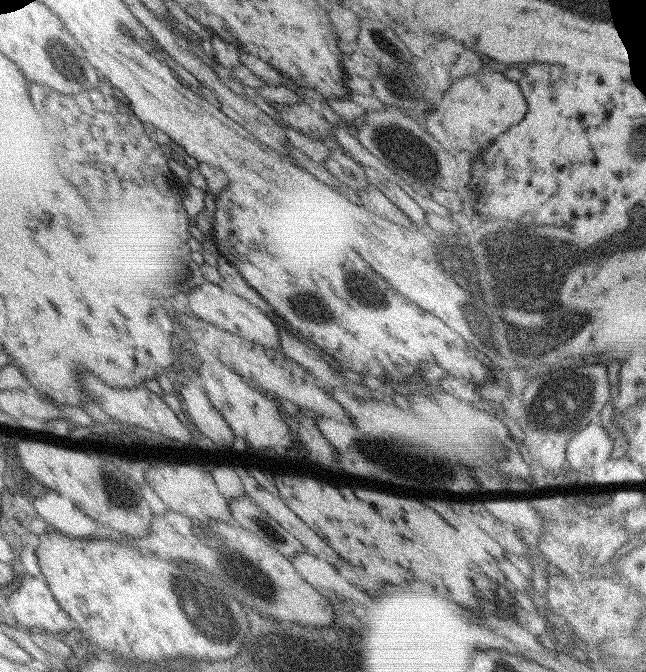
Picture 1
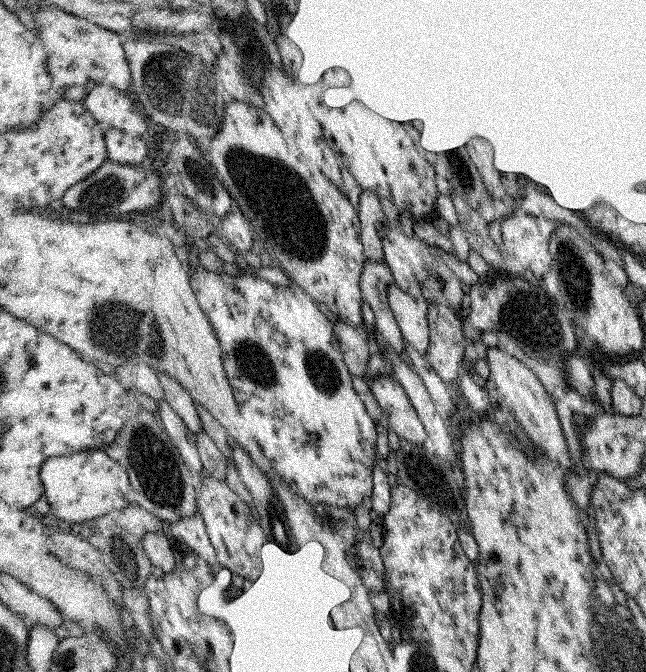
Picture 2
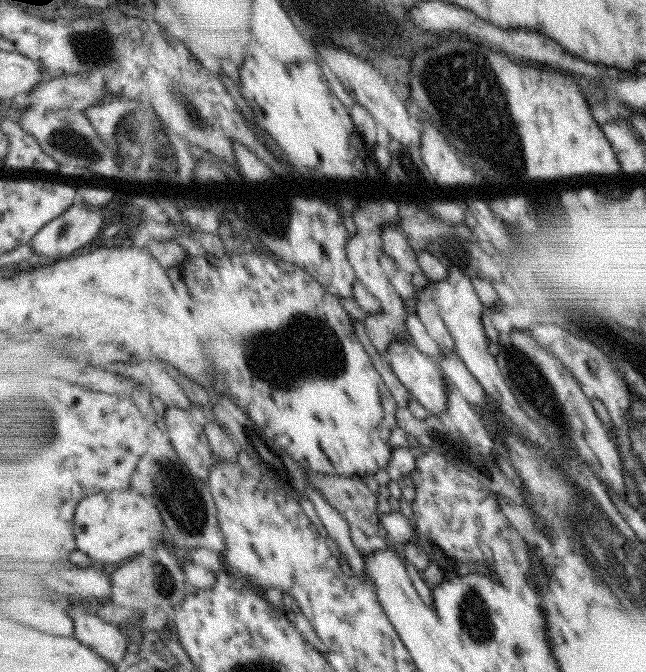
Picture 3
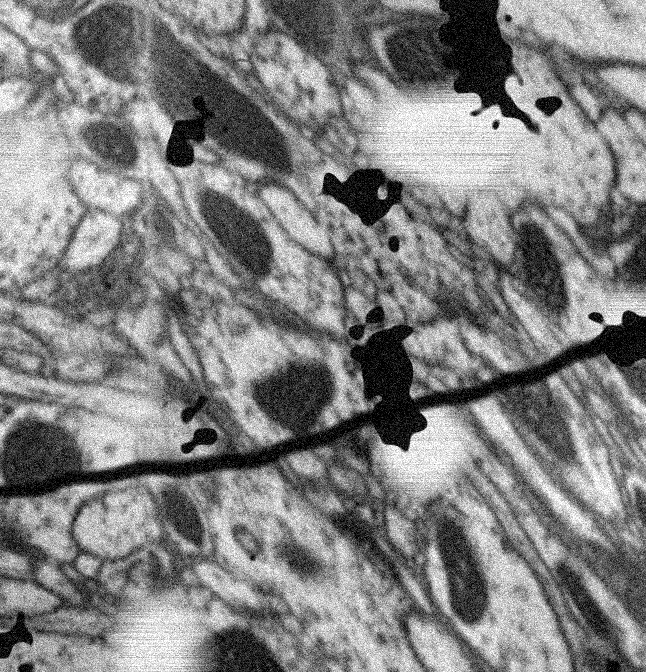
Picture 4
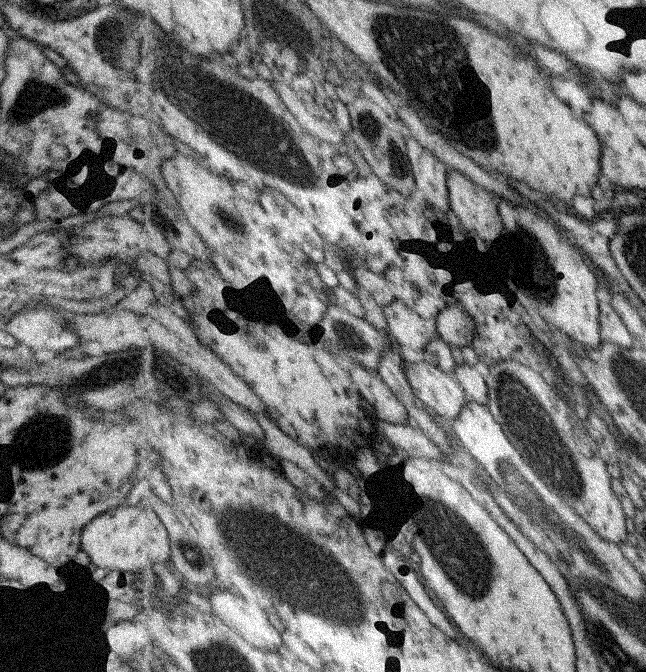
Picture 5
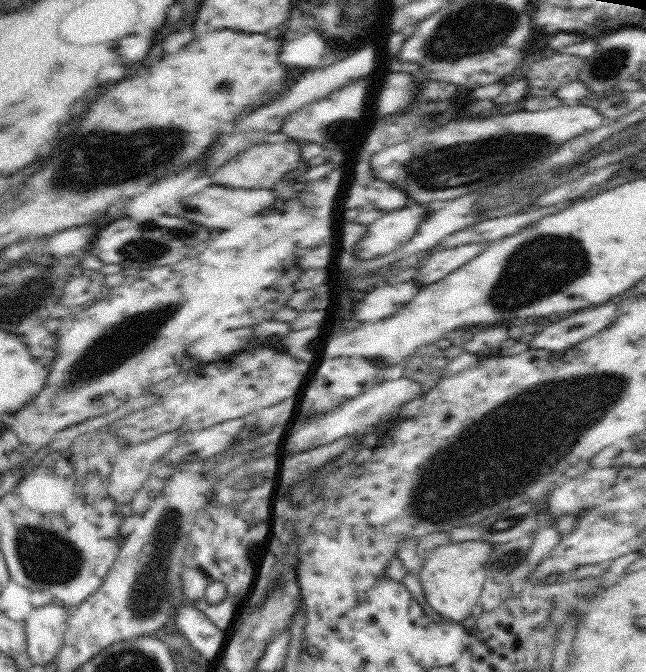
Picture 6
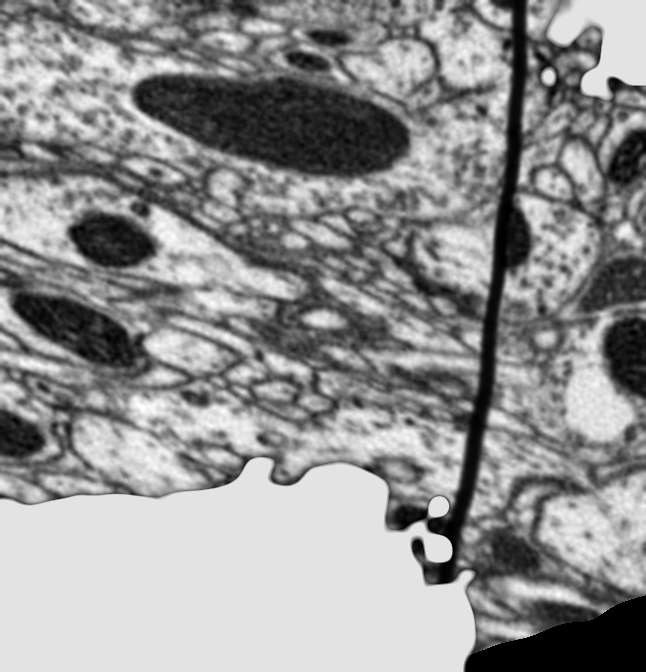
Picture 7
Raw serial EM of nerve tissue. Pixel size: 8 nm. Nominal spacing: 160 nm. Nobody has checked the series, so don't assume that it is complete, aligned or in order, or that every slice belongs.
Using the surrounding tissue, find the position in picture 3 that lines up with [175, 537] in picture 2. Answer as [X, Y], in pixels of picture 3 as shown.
[214, 556]

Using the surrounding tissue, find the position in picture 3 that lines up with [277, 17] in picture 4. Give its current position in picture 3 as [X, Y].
[276, 29]

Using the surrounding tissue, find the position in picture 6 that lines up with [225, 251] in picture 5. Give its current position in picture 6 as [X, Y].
[225, 407]

